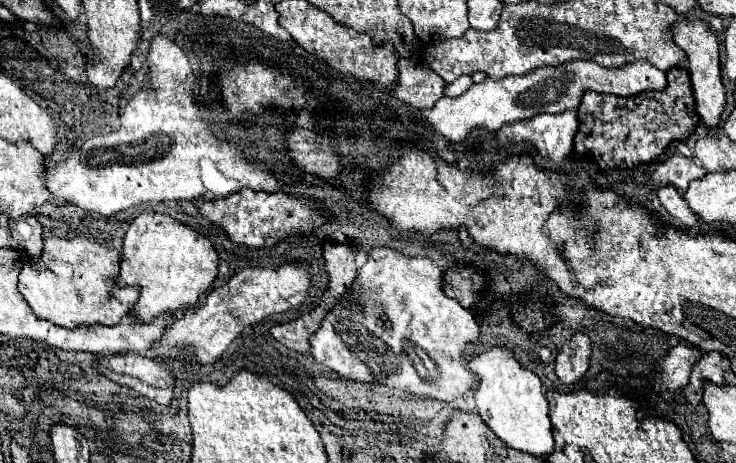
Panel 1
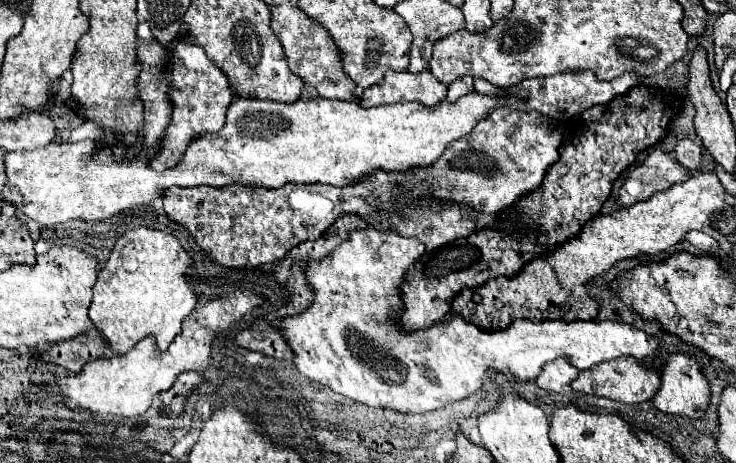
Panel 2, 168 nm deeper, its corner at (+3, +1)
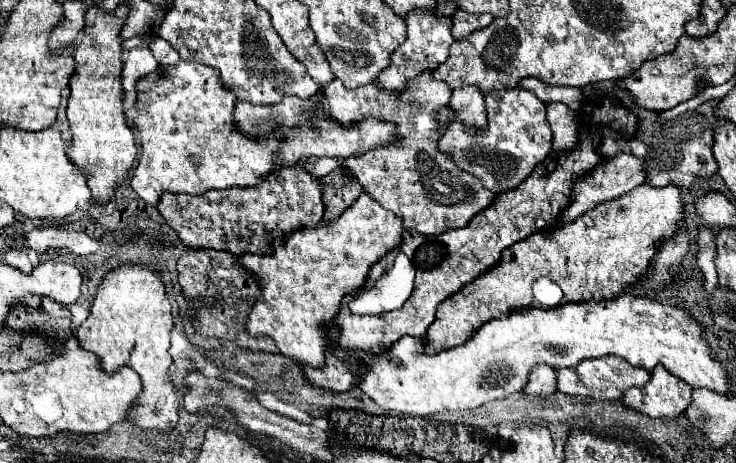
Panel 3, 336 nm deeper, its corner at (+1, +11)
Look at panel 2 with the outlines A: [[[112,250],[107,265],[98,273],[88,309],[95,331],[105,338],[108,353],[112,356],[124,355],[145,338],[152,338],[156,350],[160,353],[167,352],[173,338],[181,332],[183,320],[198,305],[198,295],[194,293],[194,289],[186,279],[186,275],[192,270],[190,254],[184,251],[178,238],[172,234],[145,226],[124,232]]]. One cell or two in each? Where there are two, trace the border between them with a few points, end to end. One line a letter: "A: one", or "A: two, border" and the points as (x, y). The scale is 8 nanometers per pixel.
A: one

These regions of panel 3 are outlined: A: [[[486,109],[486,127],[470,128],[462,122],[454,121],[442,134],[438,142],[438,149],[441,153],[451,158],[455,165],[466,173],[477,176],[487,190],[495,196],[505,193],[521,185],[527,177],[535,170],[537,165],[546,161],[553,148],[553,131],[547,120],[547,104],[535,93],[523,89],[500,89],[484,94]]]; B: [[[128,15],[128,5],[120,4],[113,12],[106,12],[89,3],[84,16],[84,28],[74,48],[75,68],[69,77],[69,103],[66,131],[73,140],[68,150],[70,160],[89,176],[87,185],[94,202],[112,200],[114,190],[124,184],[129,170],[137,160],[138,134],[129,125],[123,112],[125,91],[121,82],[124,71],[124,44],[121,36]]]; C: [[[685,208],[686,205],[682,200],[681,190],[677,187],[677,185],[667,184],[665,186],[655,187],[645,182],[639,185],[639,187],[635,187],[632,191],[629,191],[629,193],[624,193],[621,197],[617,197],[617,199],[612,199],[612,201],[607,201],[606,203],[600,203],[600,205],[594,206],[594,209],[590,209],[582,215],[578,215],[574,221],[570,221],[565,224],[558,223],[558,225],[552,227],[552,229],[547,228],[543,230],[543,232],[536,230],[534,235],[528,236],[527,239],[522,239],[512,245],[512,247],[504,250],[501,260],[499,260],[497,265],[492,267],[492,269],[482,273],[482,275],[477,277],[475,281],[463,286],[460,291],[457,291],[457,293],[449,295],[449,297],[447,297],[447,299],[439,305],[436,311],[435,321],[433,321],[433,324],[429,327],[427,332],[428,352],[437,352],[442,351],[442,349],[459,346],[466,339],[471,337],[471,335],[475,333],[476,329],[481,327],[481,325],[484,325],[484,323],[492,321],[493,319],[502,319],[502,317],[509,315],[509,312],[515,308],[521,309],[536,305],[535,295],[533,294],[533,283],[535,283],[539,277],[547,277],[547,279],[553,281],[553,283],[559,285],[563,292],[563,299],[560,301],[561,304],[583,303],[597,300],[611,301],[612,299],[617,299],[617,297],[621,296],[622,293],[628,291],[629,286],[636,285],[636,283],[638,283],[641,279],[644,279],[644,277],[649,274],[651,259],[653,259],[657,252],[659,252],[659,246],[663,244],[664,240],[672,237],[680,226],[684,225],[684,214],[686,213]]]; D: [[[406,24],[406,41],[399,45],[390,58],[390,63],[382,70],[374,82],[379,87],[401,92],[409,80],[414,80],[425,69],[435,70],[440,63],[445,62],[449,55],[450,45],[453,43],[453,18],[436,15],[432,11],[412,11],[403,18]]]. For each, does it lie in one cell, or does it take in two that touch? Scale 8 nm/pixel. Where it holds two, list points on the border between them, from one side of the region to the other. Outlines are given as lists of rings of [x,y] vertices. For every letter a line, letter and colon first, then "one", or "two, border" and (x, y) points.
A: one
B: one
C: one
D: one

